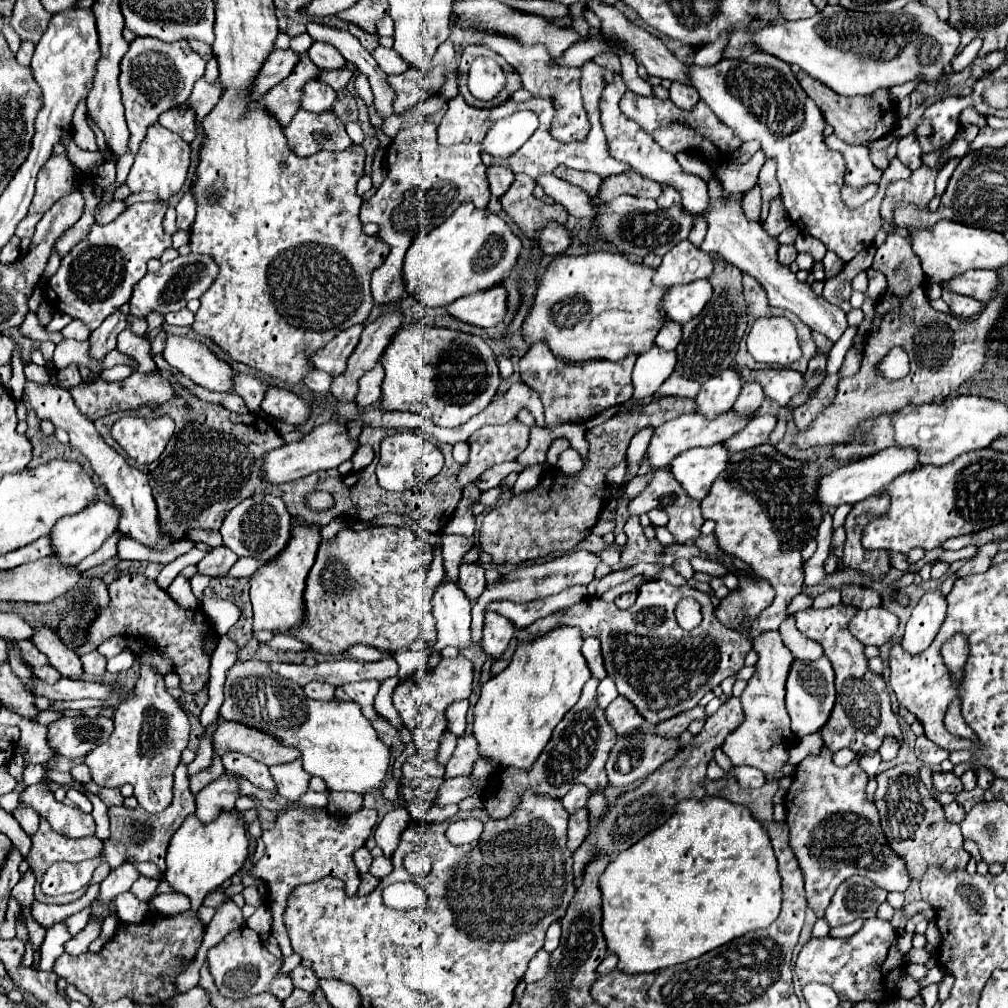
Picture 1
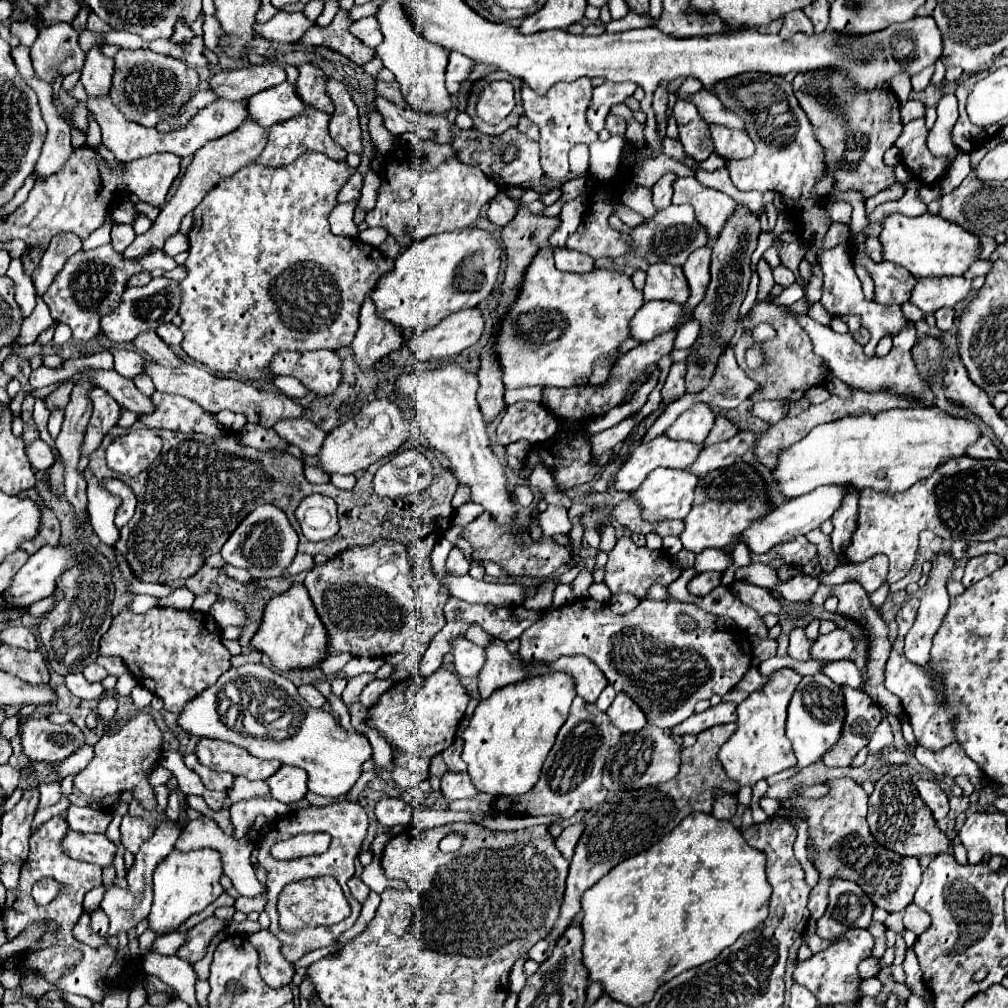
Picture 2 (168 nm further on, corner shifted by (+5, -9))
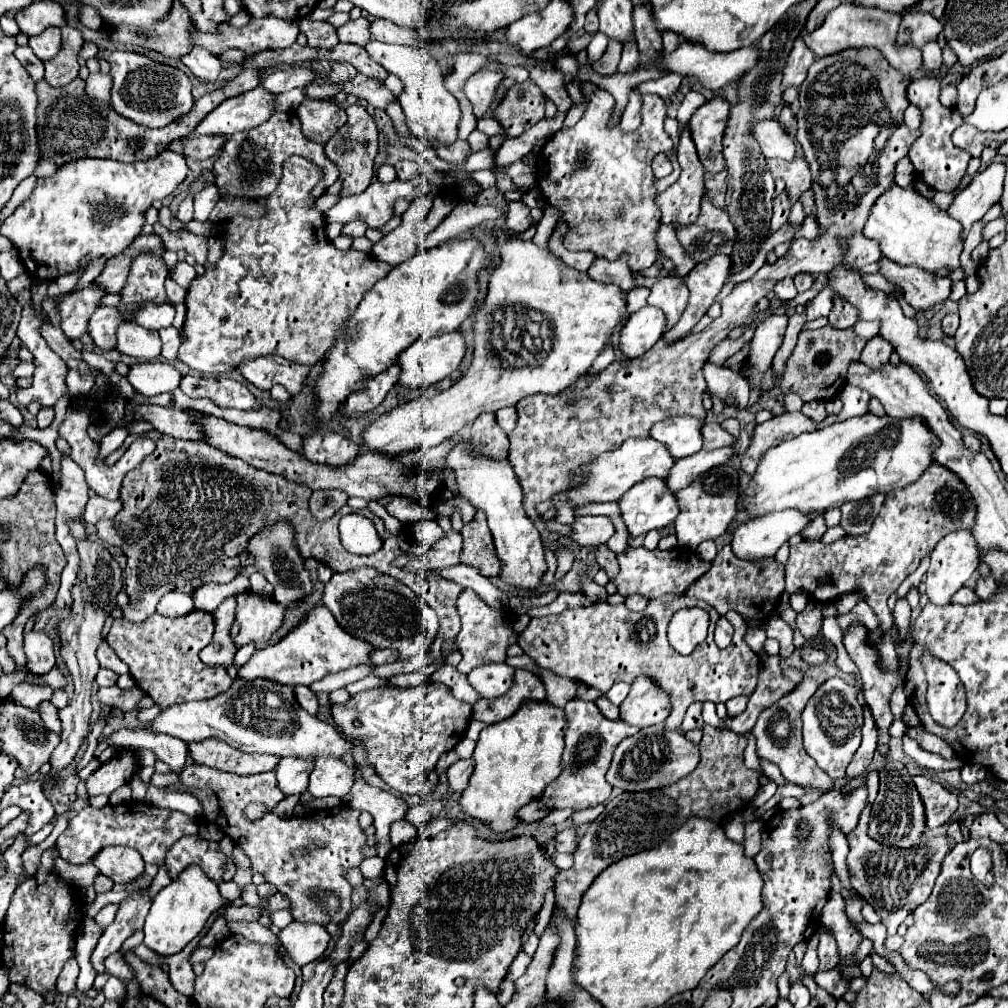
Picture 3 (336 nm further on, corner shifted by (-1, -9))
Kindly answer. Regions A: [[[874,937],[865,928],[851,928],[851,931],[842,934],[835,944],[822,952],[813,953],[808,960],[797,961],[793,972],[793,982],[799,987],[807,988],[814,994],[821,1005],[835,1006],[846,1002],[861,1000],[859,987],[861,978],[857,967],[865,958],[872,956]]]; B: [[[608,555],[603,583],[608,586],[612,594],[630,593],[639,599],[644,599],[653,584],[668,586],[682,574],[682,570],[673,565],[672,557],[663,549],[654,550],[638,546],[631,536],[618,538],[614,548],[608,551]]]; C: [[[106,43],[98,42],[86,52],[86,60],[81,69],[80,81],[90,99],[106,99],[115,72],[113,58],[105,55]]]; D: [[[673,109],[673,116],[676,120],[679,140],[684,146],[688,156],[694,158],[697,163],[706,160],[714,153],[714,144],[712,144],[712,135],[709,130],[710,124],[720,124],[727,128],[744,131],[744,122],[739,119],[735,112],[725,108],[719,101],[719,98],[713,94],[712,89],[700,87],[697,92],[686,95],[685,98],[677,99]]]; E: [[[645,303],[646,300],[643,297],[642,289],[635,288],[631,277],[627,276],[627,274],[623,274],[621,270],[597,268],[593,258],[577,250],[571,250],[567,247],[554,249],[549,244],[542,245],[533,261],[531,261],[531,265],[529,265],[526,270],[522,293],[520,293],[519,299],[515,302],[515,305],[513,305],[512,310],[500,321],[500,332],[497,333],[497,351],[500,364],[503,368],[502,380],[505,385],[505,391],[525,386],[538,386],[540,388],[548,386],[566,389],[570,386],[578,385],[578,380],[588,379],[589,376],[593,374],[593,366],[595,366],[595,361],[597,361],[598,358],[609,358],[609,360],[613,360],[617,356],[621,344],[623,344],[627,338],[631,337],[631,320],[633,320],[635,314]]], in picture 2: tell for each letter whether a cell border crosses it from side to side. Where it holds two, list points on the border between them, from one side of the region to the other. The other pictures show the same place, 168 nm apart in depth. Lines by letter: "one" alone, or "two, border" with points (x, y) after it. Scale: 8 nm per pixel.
A: one
B: one
C: one
D: two, border (685, 98), (696, 107), (698, 114), (708, 125)
E: two, border (553, 248), (551, 254), (554, 265), (563, 271), (583, 272), (596, 267)

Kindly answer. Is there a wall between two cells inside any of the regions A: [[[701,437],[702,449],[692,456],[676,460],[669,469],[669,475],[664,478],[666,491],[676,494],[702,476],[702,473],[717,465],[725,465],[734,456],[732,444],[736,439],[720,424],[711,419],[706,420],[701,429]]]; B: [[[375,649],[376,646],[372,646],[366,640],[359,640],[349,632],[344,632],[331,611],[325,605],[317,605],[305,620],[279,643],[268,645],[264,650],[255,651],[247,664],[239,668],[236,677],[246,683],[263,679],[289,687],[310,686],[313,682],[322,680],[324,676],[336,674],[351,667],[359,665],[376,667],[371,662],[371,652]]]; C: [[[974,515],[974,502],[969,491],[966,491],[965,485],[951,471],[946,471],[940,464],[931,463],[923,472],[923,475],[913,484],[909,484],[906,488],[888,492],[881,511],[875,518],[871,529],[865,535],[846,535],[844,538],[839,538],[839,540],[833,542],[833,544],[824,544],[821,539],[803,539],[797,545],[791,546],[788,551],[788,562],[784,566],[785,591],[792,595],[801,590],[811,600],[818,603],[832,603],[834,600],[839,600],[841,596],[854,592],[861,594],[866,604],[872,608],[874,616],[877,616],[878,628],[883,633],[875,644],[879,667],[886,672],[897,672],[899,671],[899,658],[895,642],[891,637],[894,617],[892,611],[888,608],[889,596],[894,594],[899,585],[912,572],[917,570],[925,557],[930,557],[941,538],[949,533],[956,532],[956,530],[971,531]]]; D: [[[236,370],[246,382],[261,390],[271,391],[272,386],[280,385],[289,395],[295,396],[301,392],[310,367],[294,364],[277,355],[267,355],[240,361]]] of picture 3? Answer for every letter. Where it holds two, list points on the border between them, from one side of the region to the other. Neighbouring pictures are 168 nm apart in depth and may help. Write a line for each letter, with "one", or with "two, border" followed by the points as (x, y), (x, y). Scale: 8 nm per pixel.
A: two, border (731, 446), (724, 445), (709, 450), (702, 449)
B: one
C: one
D: one

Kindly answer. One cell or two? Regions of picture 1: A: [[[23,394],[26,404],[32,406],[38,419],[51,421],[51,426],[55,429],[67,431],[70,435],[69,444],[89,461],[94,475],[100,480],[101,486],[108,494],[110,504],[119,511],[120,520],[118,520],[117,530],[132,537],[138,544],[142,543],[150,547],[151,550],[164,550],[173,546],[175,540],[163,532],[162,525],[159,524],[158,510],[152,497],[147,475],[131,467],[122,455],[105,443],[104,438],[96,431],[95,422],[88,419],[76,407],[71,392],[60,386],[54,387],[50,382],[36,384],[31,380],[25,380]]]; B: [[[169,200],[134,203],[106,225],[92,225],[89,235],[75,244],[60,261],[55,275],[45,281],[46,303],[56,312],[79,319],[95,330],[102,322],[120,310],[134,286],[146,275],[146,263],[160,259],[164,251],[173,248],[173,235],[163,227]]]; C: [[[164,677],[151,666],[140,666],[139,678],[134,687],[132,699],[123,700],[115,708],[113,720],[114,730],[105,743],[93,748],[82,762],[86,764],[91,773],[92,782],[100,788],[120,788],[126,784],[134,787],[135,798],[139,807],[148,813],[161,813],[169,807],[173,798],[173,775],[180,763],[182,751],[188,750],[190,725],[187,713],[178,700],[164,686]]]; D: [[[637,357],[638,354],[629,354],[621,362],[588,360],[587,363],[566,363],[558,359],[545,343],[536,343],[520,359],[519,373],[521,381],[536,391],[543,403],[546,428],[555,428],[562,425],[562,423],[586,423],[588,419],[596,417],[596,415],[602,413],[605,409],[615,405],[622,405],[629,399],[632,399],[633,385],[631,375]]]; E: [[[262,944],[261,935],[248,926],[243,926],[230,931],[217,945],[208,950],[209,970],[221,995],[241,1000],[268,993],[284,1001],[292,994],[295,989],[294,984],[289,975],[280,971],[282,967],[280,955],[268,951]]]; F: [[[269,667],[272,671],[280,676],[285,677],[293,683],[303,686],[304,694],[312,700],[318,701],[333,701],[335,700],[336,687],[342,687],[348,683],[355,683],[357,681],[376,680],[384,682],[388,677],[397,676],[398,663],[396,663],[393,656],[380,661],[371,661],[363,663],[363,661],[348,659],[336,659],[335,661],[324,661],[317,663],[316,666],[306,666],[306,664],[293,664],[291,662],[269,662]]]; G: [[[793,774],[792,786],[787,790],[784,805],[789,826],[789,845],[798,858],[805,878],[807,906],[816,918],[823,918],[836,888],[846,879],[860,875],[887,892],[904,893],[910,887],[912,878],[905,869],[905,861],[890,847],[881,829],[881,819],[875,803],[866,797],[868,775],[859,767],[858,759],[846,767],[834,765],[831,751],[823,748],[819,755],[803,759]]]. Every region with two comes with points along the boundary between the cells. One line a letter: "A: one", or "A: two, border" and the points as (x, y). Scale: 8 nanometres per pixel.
A: one
B: one
C: one
D: one
E: one
F: two, border (302, 685), (311, 680), (319, 680), (328, 682), (335, 688)
G: one

